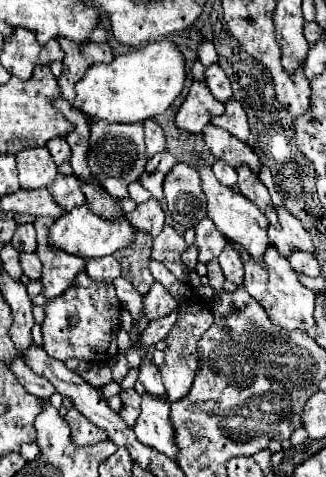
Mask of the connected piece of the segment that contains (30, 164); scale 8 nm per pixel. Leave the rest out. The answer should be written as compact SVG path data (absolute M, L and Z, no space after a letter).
M27 148L17 154L17 170L19 182L25 190L45 188L57 176L57 166L49 156L47 148Z

